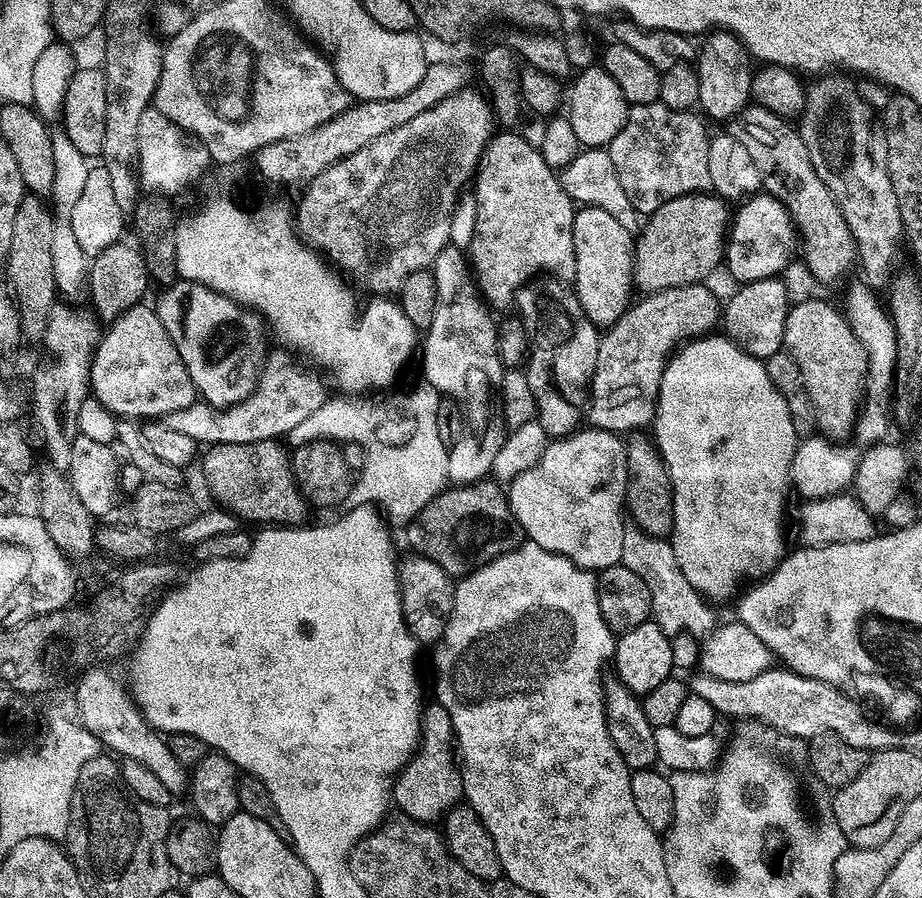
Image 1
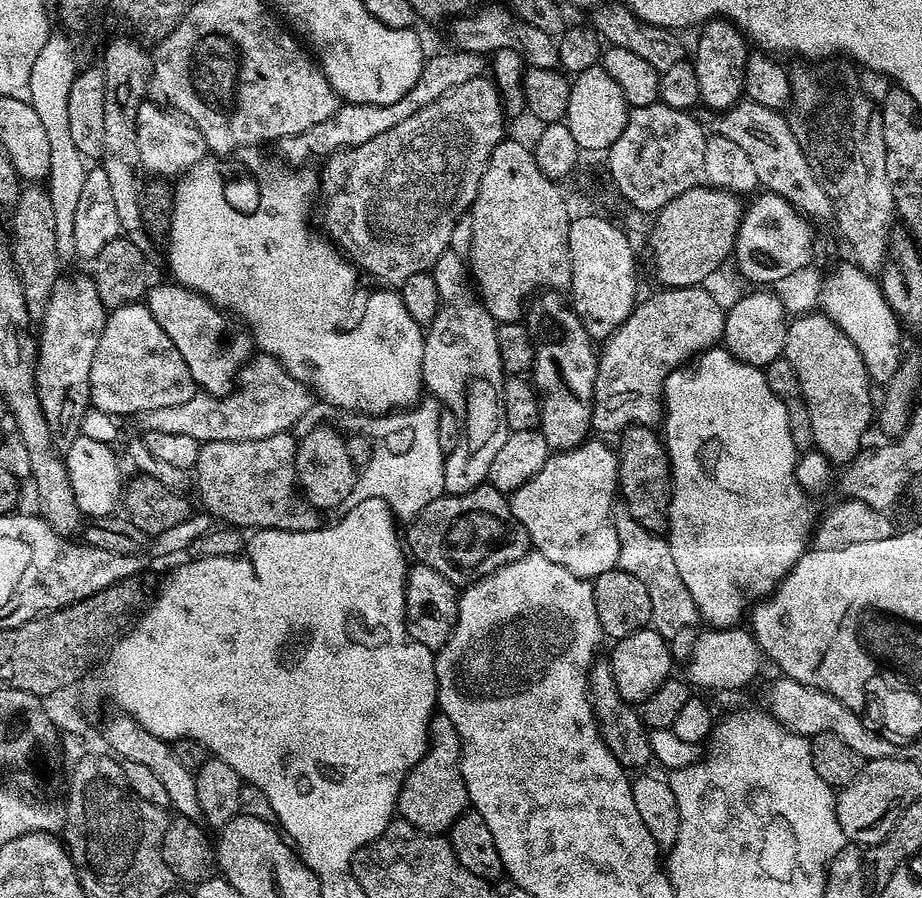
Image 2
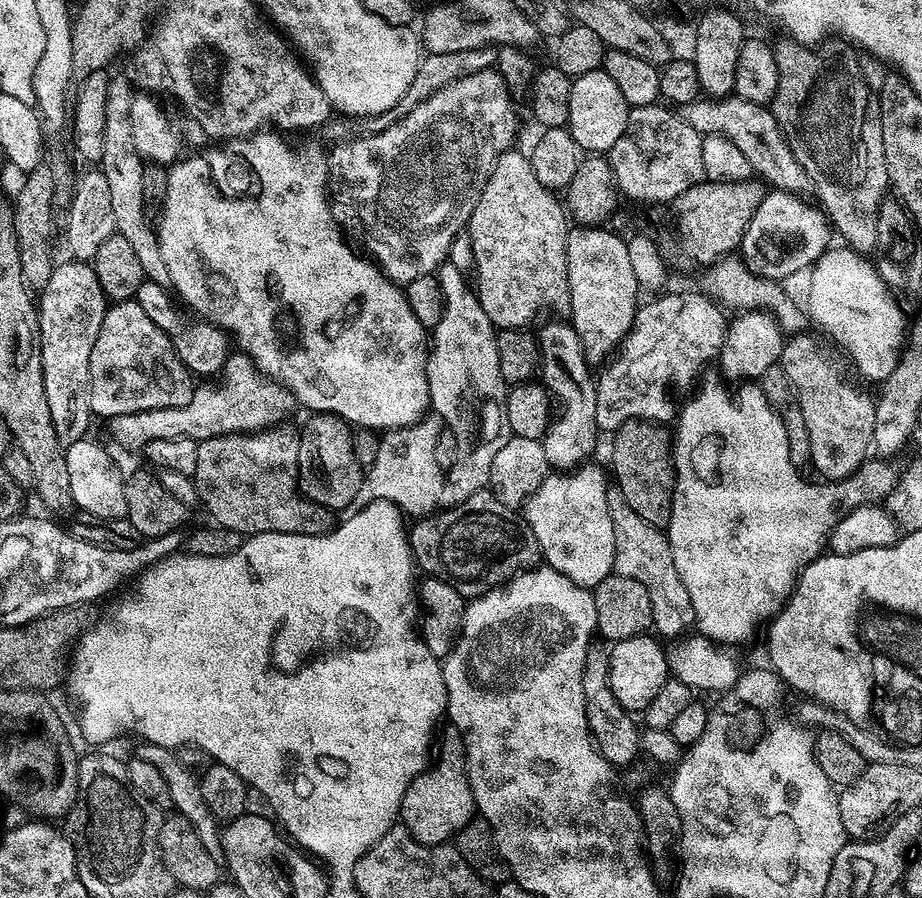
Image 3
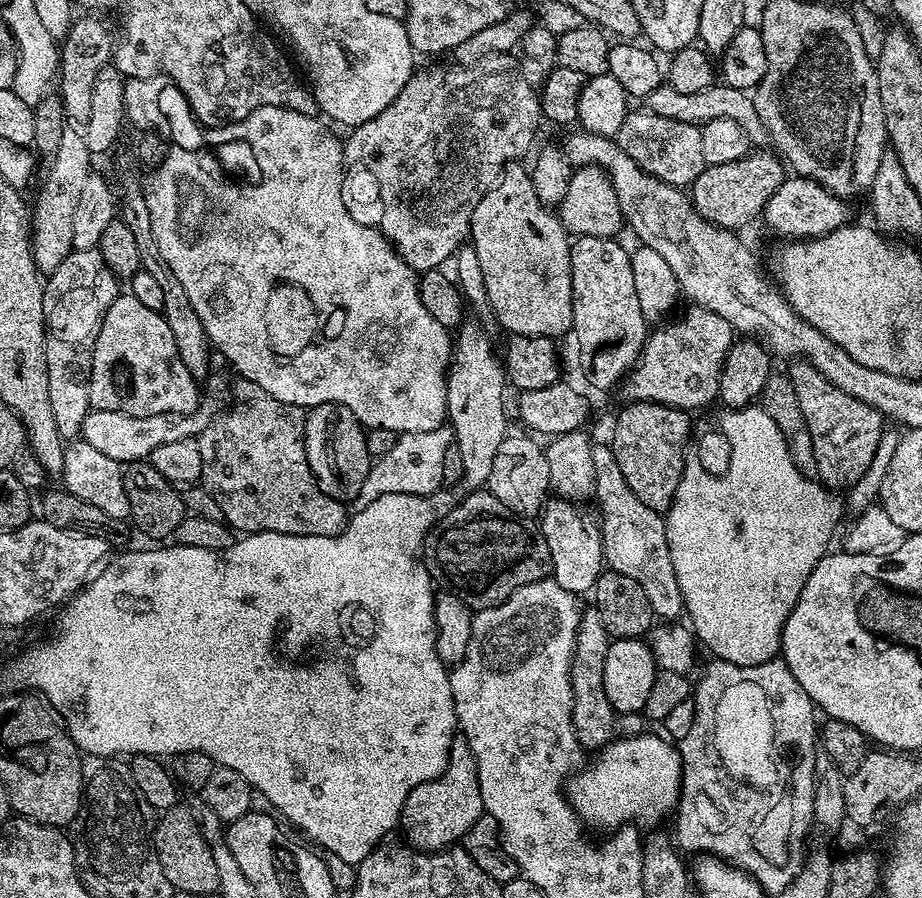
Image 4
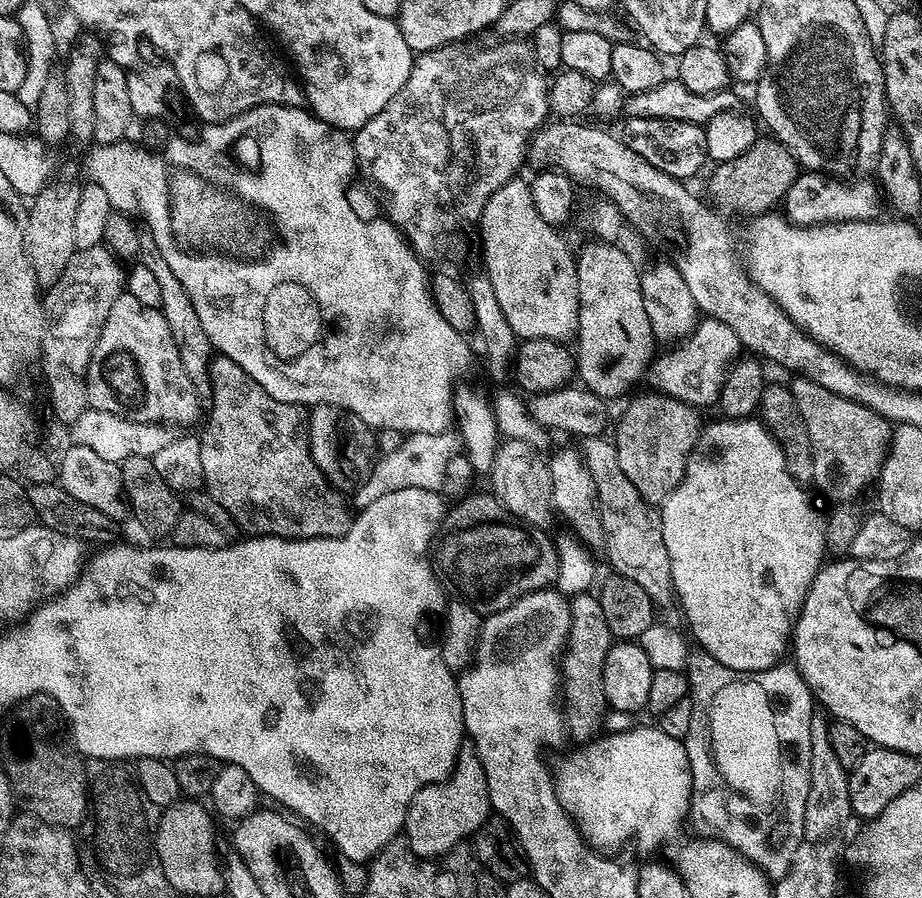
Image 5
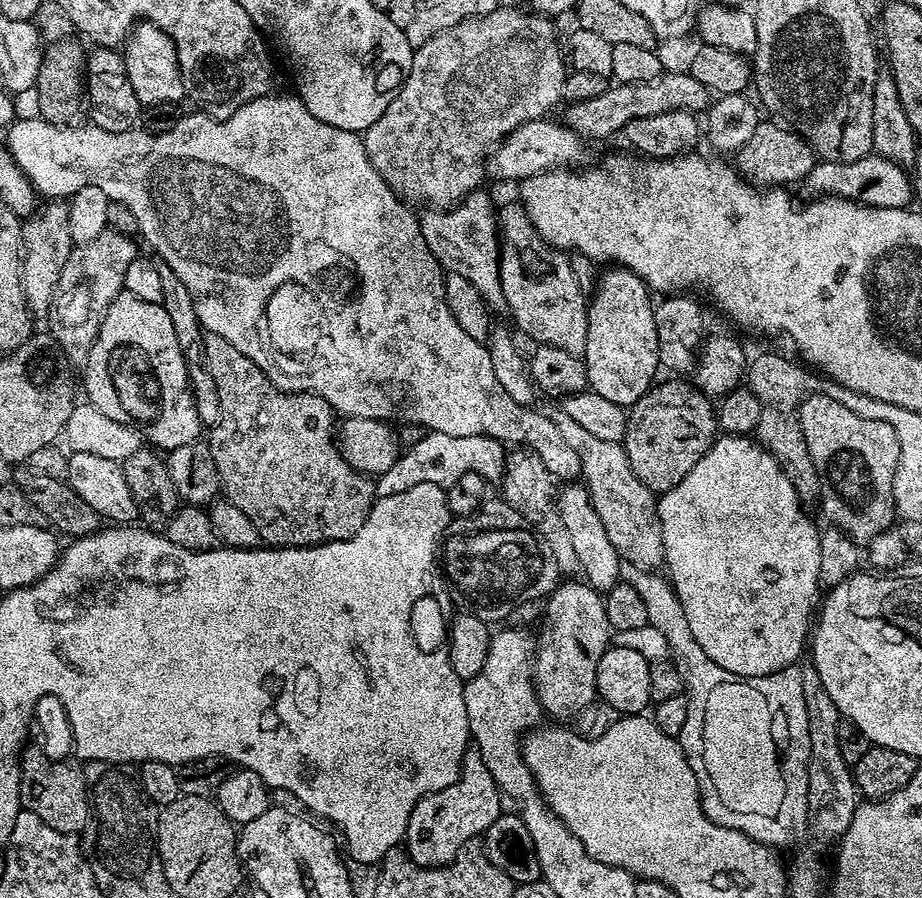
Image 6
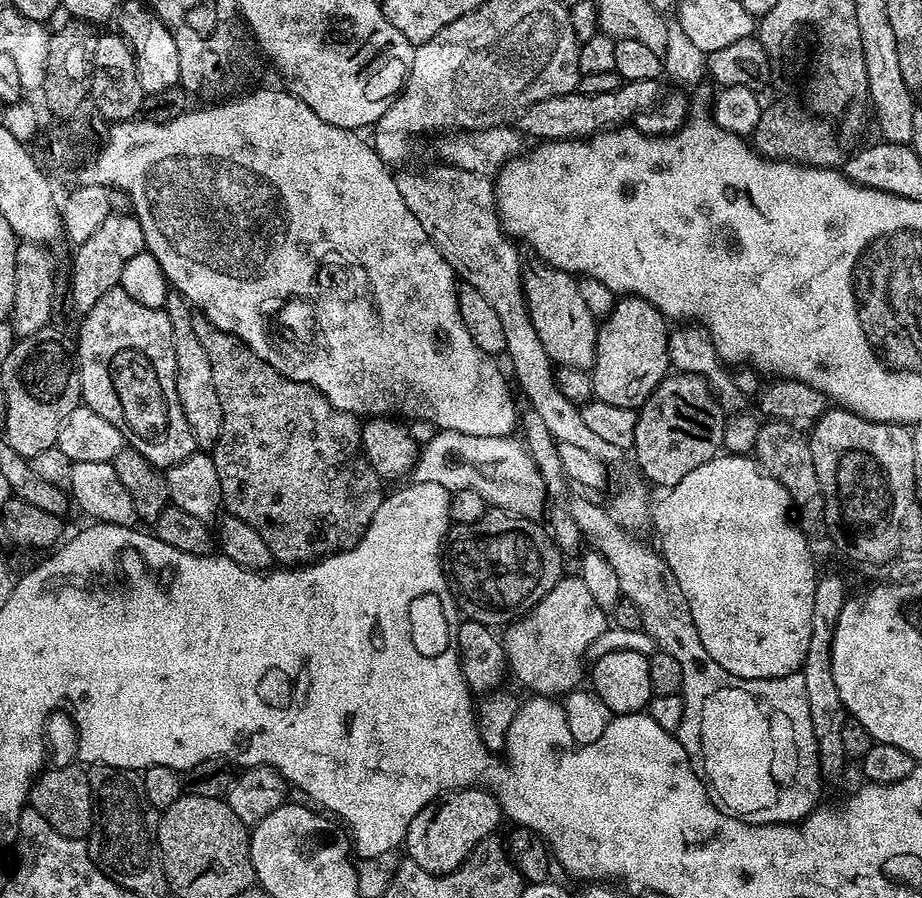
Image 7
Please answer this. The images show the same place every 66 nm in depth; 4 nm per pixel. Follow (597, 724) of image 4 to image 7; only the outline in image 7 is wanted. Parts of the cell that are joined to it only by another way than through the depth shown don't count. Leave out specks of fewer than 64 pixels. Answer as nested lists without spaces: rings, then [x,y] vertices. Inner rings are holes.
[[[565,575],[544,597],[531,608],[529,612],[523,613],[519,618],[513,619],[502,632],[502,643],[504,646],[504,659],[507,660],[511,675],[516,675],[526,687],[529,693],[549,698],[560,698],[565,694],[573,692],[575,688],[581,687],[583,678],[586,676],[586,657],[590,650],[590,642],[598,638],[606,627],[605,609],[594,602],[590,590],[586,590],[586,582],[582,582],[579,575]]]

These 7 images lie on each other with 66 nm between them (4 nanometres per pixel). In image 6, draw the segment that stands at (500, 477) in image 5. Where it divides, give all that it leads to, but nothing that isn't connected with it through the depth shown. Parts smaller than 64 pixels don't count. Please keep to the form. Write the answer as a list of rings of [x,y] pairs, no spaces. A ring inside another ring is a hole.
[[[516,450],[514,454],[509,453],[505,459],[504,474],[500,482],[502,486],[503,499],[523,514],[539,536],[553,551],[554,560],[558,564],[559,572],[563,577],[572,578],[581,573],[581,563],[575,547],[568,533],[566,522],[562,522],[562,516],[555,506],[556,486],[554,478],[546,470],[545,464],[541,462],[535,453],[526,450]]]

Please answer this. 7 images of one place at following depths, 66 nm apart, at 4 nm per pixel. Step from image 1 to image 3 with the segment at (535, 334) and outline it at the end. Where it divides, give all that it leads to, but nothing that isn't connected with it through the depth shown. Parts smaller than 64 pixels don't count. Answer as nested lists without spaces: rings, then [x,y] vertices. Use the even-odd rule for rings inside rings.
[[[571,323],[548,324],[538,332],[540,341],[539,375],[553,397],[560,399],[560,417],[553,419],[542,437],[546,462],[552,470],[576,470],[596,448],[596,380],[586,362],[582,342]]]

